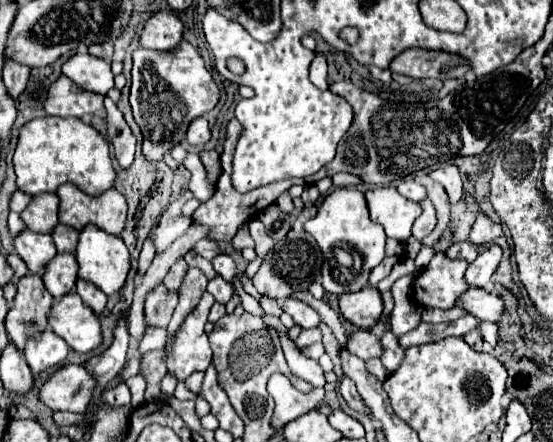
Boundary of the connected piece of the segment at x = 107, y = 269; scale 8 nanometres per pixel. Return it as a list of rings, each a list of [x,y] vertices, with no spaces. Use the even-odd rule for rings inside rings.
[[[86,226],[84,232],[80,234],[80,242],[78,242],[74,256],[80,266],[80,278],[98,286],[106,296],[118,292],[124,286],[128,270],[130,270],[130,254],[128,254],[128,248],[124,246],[122,238],[110,236],[110,234],[102,232],[100,228]]]

